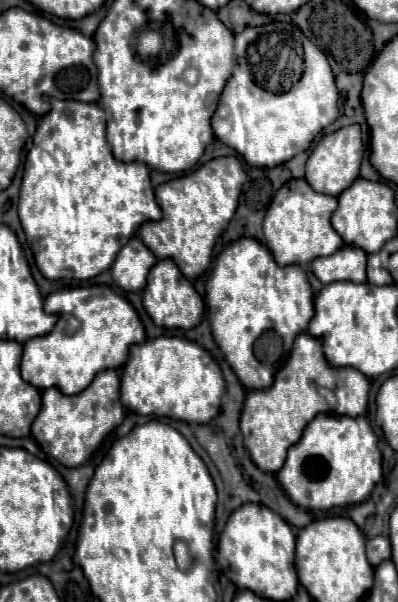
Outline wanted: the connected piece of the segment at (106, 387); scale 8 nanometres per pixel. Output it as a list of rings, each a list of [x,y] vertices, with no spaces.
[[[114,369],[100,371],[94,381],[78,395],[64,395],[58,387],[42,391],[42,409],[32,423],[32,437],[42,447],[42,451],[54,457],[64,467],[78,467],[86,461],[100,441],[116,429],[126,415],[118,395],[120,375]]]

